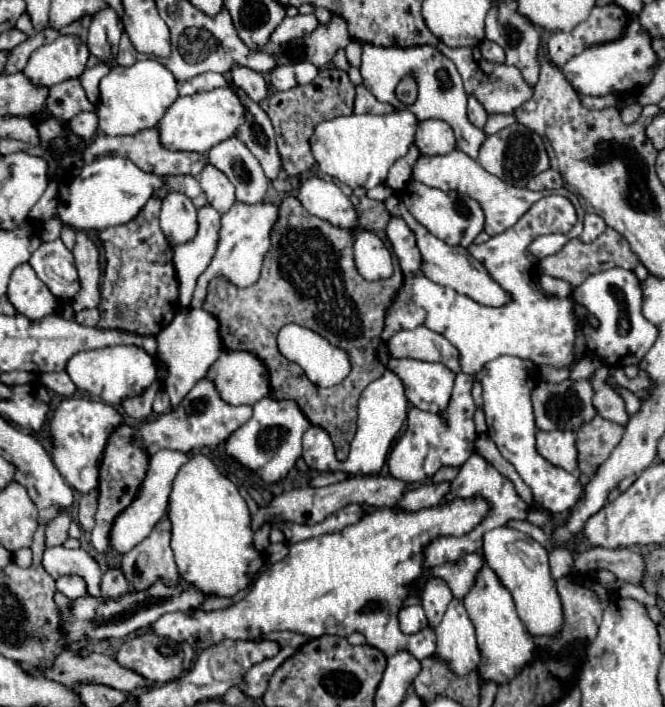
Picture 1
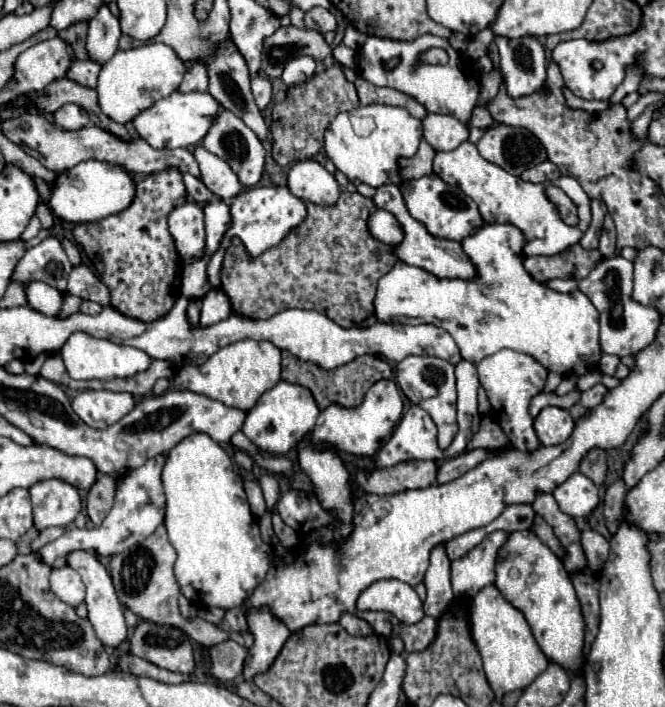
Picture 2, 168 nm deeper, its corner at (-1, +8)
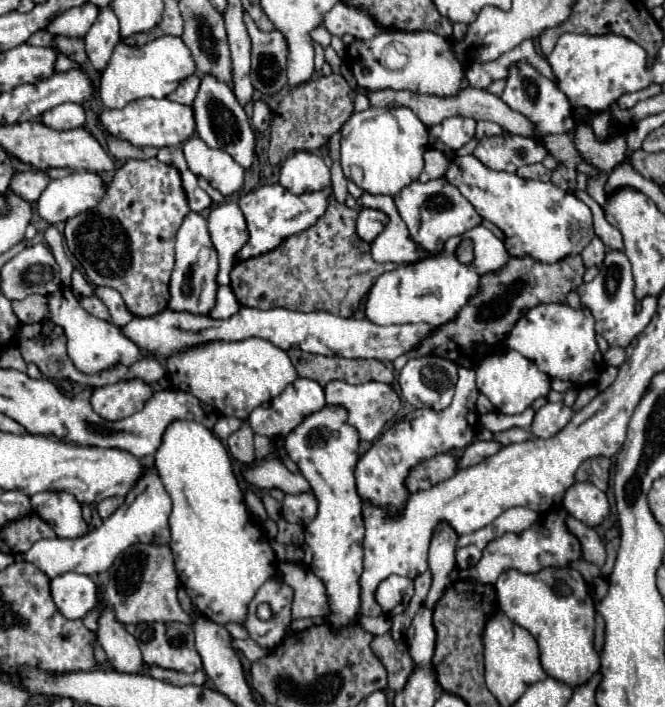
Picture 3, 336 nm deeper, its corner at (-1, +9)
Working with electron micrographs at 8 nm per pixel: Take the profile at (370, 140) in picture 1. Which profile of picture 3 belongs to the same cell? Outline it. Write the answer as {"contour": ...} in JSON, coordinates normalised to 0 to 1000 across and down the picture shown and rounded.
{"contour":[[[553,153],[547,158],[532,158],[511,184],[511,232],[517,249],[556,274],[592,277],[608,263],[629,255],[638,238],[635,218],[641,209],[644,209],[644,184],[617,153]]]}

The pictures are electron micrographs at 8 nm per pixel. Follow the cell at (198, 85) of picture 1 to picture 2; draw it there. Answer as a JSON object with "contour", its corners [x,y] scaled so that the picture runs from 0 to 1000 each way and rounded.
{"contour":[[[292,86],[283,100],[280,109],[271,120],[268,129],[274,132],[289,132],[289,129],[310,129],[313,126],[313,109],[310,109],[310,95],[301,86]]]}

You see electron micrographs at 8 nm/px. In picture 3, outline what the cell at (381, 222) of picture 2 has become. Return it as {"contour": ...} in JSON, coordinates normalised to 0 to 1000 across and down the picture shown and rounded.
{"contour":[[[544,294],[538,314],[535,314],[535,331],[544,339],[559,342],[568,334],[568,328],[574,328],[577,320],[580,320],[580,303],[577,300],[568,300],[559,294]]]}

